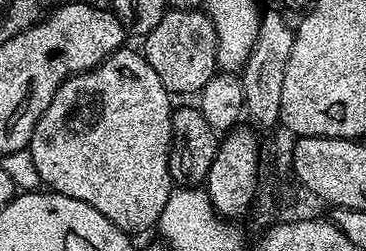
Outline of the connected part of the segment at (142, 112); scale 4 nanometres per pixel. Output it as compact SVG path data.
M129 46L118 48L102 64L91 70L80 72L78 76L68 76L59 86L59 90L55 90L51 98L51 106L43 110L29 139L29 153L31 158L35 158L35 167L39 170L42 185L50 192L58 192L67 198L79 198L79 202L87 202L87 206L95 206L95 210L99 210L103 218L111 218L115 226L119 226L127 233L136 234L136 232L145 232L148 228L156 229L157 220L163 214L163 206L167 206L167 198L173 193L175 187L172 178L169 177L169 144L173 140L171 118L174 110L174 105L169 104L169 100L171 100L171 94L165 89L163 82L159 82L159 74L151 70L151 66L145 61L140 51L132 52Z

